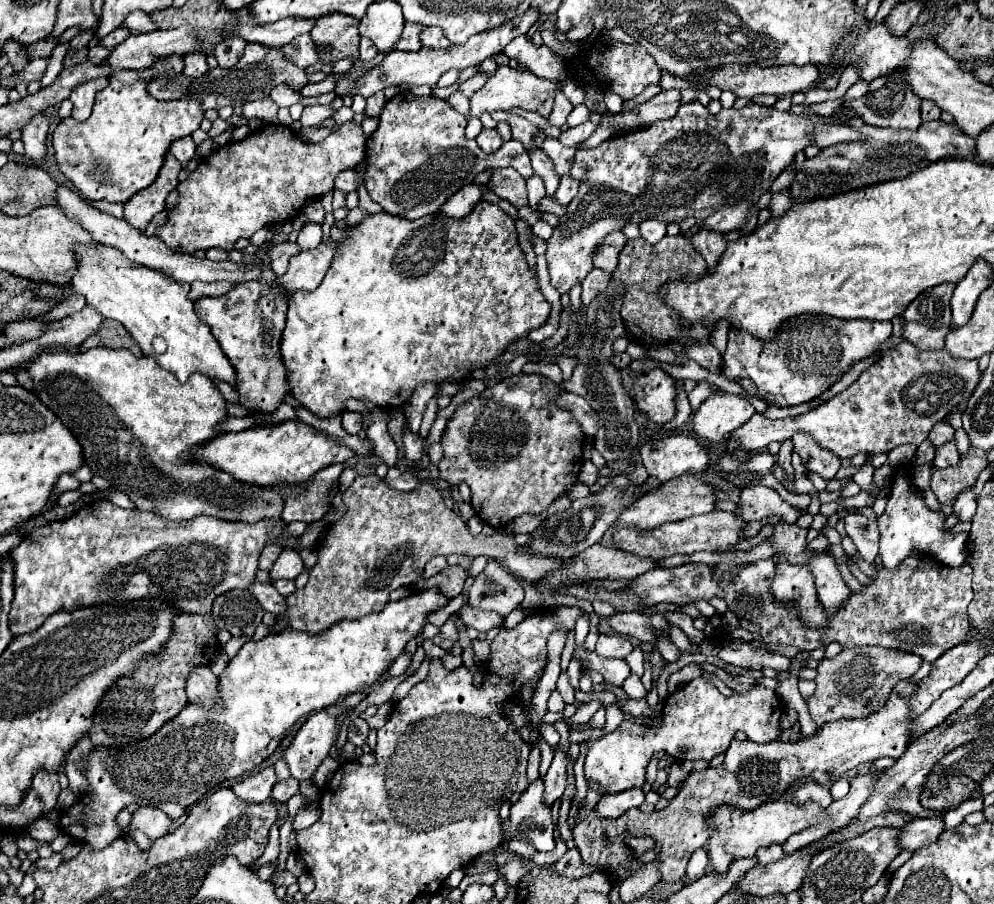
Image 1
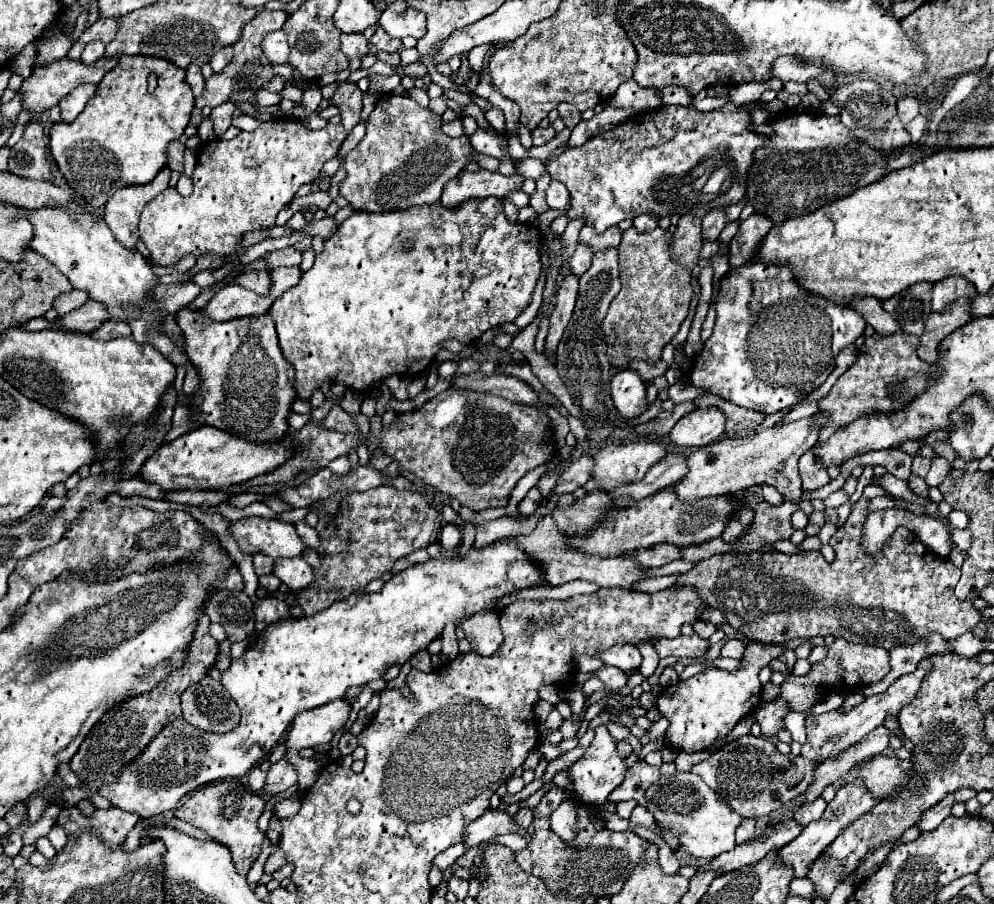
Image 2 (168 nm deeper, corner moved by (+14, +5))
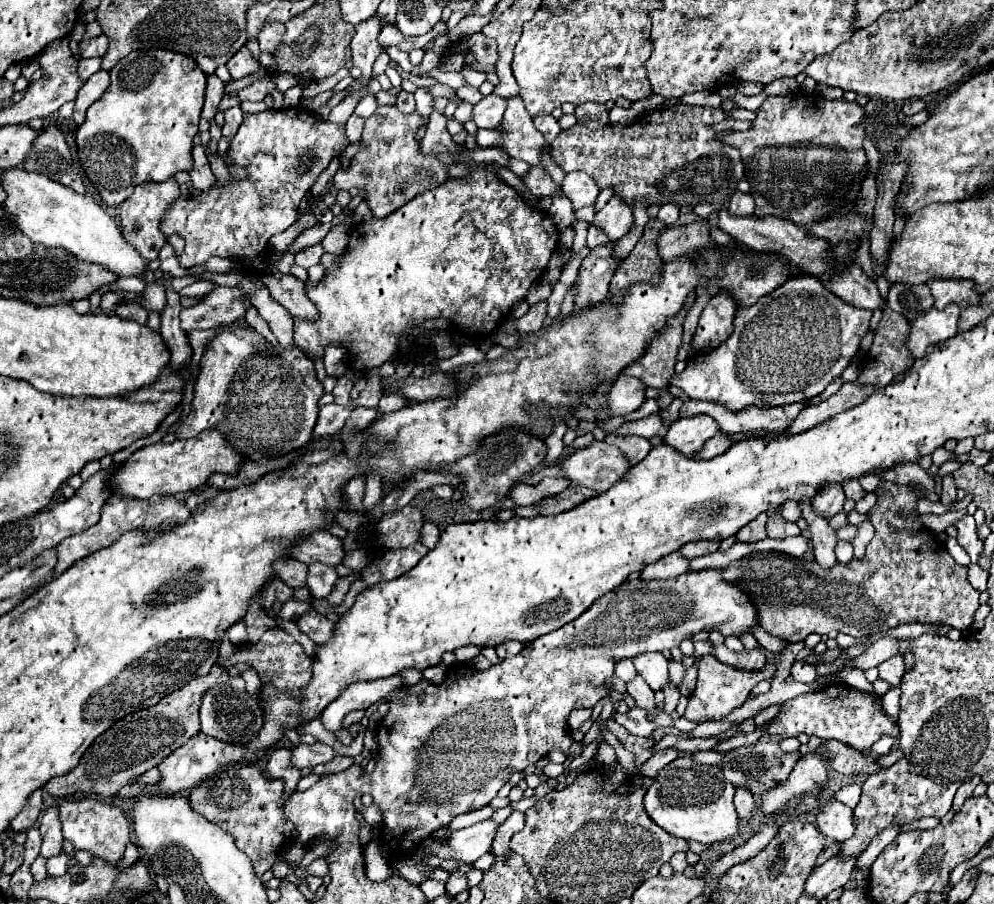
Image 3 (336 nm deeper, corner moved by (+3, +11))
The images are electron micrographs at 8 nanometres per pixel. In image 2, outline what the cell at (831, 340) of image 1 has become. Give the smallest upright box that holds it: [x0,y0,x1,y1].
[690,260,866,414]

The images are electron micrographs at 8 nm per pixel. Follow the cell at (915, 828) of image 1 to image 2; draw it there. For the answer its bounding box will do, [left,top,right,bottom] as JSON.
[918,794,954,832]

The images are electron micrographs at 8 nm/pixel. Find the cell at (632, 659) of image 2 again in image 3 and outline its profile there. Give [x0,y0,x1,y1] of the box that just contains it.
[633,652,669,690]

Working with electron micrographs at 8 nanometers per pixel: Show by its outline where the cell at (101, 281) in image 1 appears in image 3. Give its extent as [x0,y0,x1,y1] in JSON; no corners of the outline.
[1,168,149,278]

